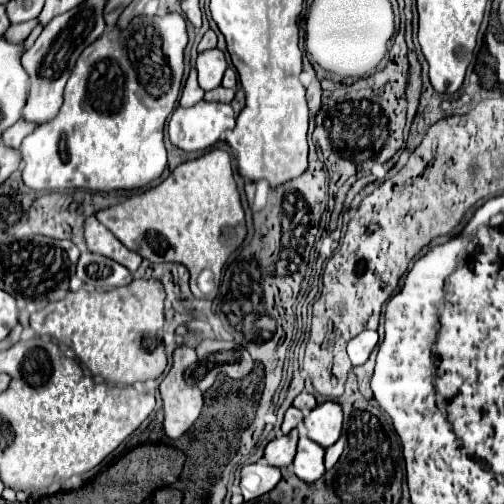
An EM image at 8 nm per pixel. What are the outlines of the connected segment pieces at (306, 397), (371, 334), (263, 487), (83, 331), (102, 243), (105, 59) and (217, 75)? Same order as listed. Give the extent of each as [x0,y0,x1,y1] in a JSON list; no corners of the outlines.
[[293,392,317,410],[347,330,377,366],[241,460,281,500],[31,274,167,386],[85,216,143,272],[19,12,185,192],[197,48,227,90]]

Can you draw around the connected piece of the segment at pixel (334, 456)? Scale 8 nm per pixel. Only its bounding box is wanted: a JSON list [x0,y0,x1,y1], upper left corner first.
[325,438,345,468]

